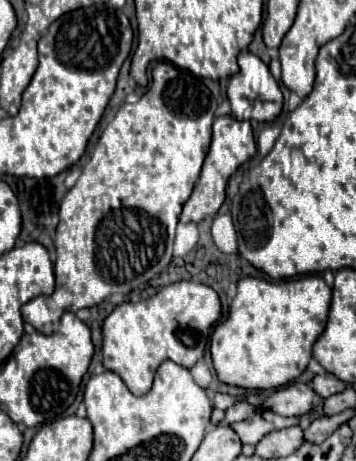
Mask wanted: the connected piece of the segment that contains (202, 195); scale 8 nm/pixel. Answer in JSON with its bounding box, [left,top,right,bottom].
[179,116,257,222]

